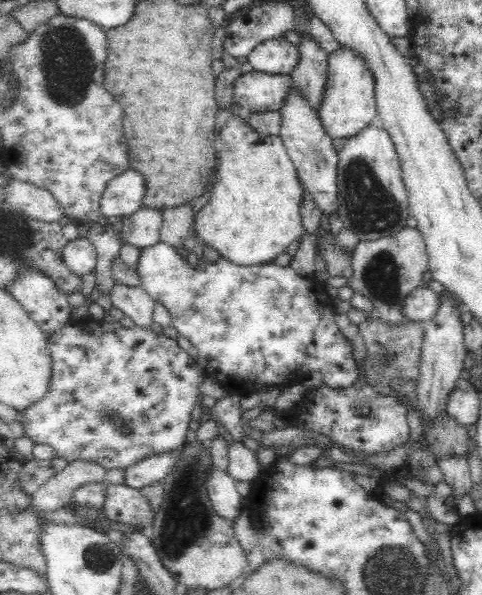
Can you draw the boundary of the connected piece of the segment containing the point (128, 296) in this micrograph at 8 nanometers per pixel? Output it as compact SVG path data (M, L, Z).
M116 283L109 294L112 305L129 316L134 326L147 330L158 330L153 320L153 304L155 299L143 288L129 288Z

